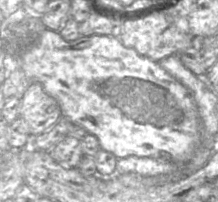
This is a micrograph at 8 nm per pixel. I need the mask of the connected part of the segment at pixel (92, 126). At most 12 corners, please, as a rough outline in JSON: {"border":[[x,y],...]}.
{"border":[[44,29],[21,68],[117,159],[186,164],[192,93],[119,38]]}

